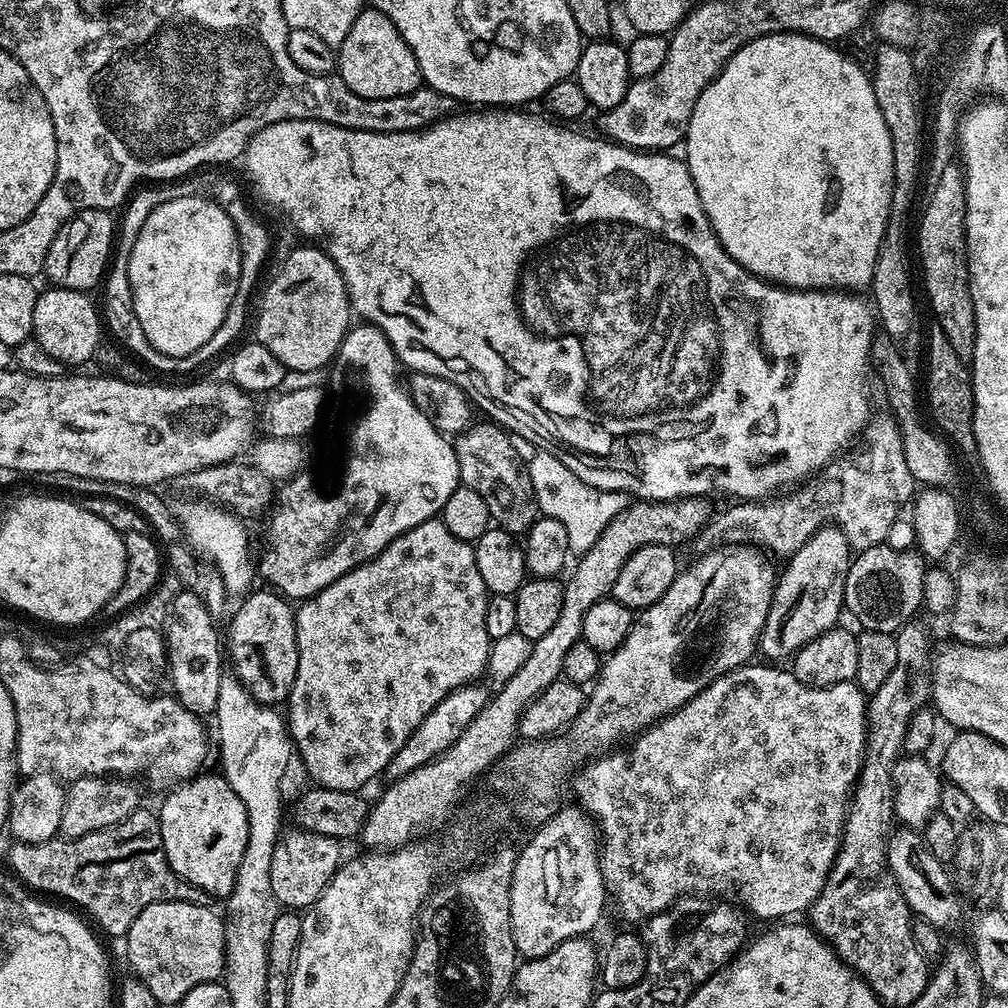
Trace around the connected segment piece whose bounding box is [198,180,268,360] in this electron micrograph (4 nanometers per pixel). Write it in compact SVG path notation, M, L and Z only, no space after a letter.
M224 180L216 188L214 199L221 208L226 210L226 214L234 222L236 233L240 235L240 261L242 262L242 274L238 282L238 290L234 294L234 302L230 306L230 310L226 314L226 318L222 322L222 326L218 326L218 330L214 334L214 338L210 338L210 342L206 342L206 346L202 346L199 350L199 359L212 360L219 354L223 348L231 349L237 343L236 335L244 328L244 319L248 316L248 299L252 296L252 287L256 284L256 279L260 276L260 271L264 268L264 259L268 256L268 228L248 209L246 201L240 197L240 188L232 180Z

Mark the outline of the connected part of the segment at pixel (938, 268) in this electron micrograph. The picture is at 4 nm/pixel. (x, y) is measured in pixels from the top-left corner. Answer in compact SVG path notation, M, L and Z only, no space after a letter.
M950 163L943 168L943 172L936 178L936 186L929 198L918 226L918 252L924 272L924 286L930 295L930 304L935 314L935 321L943 328L950 346L963 360L971 359L973 343L976 340L976 315L974 314L973 298L969 292L969 272L967 248L965 246L965 188L964 175L961 167Z

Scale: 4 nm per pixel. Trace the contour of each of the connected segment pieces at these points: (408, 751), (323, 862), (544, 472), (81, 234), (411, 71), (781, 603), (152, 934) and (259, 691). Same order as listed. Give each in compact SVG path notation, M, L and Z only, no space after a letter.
M480 682L466 683L460 688L455 688L450 694L446 694L446 698L442 698L442 702L438 702L438 706L434 706L434 710L426 714L426 718L422 718L418 730L414 730L414 734L406 738L398 754L394 754L386 769L387 775L390 774L389 777L392 778L405 776L410 774L410 770L418 770L418 766L426 766L426 762L441 756L451 744L458 742L466 726L474 722L476 715L488 705L489 699L489 689L484 689Z
M292 830L289 836L281 835L274 850L274 862L270 862L270 886L274 886L277 905L288 910L307 910L340 867L340 848L341 841L313 832Z
M539 450L531 453L532 461L527 461L528 477L534 490L534 498L540 507L540 516L549 516L566 529L566 538L570 541L569 553L582 554L590 550L598 542L600 535L606 530L608 523L619 512L626 510L630 503L627 492L601 492L598 488L592 488L582 478L578 478L554 454Z
M91 208L82 210L77 216L71 216L65 224L58 230L50 250L46 254L43 275L49 276L51 283L58 288L69 288L75 292L91 293L91 288L99 289L102 281L110 267L110 257L114 252L114 237L118 232L118 224L114 219L113 213L103 208Z
M365 6L360 9L358 18L354 18L354 26L350 26L350 34L338 46L338 75L354 94L362 98L398 98L402 94L410 94L421 87L420 67L402 34L398 34L398 26L386 18L377 8Z
M838 526L828 527L817 527L812 537L790 556L784 573L779 573L772 590L770 614L766 614L758 641L759 655L764 655L761 657L765 661L784 662L795 656L802 646L837 627L836 619L845 611L844 587L854 552Z
M160 900L156 904L146 906L146 910L142 910L142 914L138 914L138 918L134 918L134 922L130 926L126 937L128 943L128 960L132 963L131 971L140 977L142 982L146 982L146 986L150 986L150 994L154 994L157 1005L164 1006L164 1004L172 1004L172 1006L179 1005L180 1000L186 994L190 994L190 990L199 984L211 984L219 981L226 971L224 962L224 922L218 915L215 916L215 911L206 906L194 906L190 902L182 902L181 900Z
M249 591L241 599L245 600L232 616L232 626L228 630L232 638L230 662L236 666L236 675L259 704L280 706L287 701L298 674L296 614L293 605L279 592L256 591Z

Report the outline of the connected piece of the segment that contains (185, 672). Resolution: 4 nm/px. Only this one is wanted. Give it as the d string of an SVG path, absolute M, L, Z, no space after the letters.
M180 590L172 600L172 617L166 628L168 674L174 698L194 716L211 717L218 706L218 689L226 674L226 656L220 653L220 632L214 614L196 590Z

